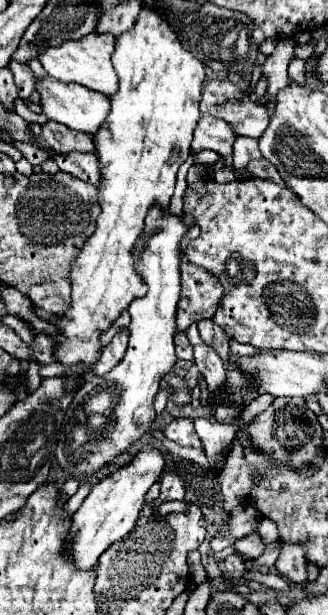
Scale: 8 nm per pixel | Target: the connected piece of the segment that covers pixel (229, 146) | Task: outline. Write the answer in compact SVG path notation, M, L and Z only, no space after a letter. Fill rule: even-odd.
M202 114L198 122L198 130L194 130L194 140L192 140L192 150L214 150L225 157L224 167L232 165L232 152L234 142L236 142L236 132L234 126L228 124L226 120L214 118L212 114Z

